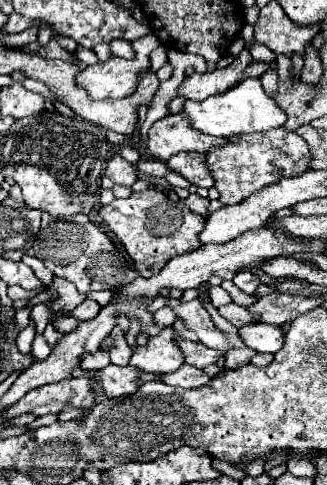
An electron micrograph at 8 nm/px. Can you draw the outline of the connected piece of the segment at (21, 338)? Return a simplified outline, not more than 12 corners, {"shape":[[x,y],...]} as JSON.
{"shape":[[32,321],[20,331],[16,345],[21,353],[31,352],[36,329]]}

